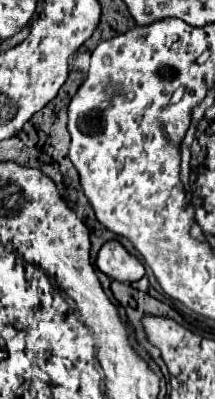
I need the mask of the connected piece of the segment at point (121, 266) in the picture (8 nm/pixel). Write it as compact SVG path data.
M115 240L103 244L97 256L97 268L117 282L137 282L145 274L143 264Z

